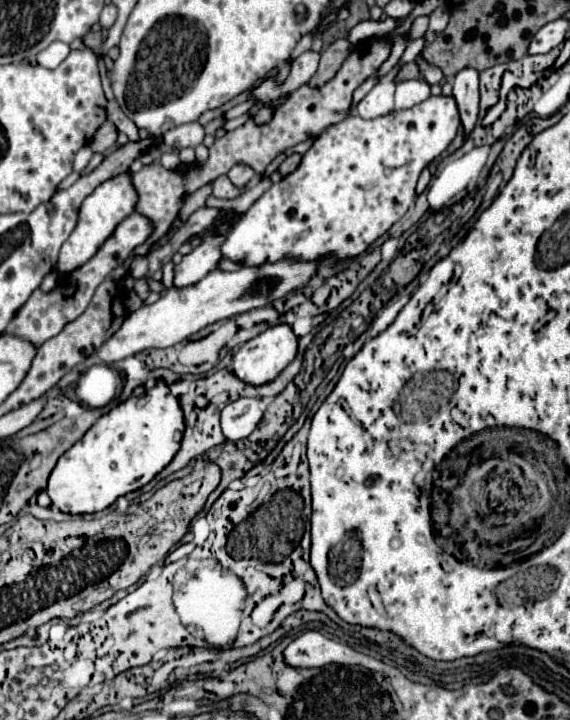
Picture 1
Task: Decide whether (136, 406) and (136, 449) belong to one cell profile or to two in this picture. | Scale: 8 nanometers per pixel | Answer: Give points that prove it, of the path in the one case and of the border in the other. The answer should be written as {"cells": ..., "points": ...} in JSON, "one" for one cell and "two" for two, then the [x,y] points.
{"cells":"one","points":[[134,426]]}

